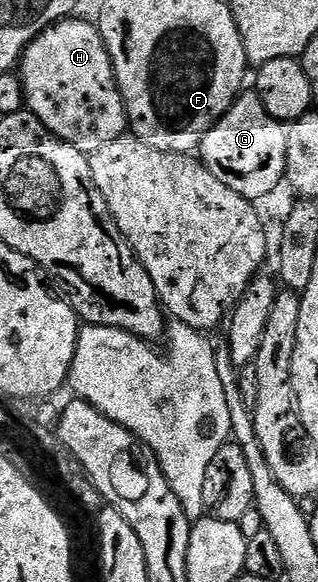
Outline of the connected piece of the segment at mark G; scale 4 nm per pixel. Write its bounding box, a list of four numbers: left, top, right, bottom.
[199,92,288,200]

